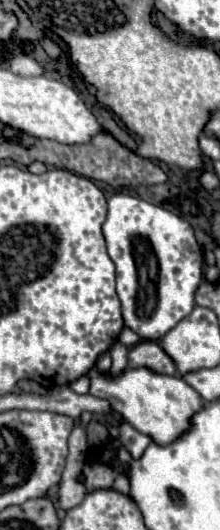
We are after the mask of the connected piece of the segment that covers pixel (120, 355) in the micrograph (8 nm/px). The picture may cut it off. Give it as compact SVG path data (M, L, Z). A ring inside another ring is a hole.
M115 342L113 348L109 350L109 354L111 354L112 366L107 373L115 377L117 372L125 372L125 368L127 368L127 348L123 344Z

